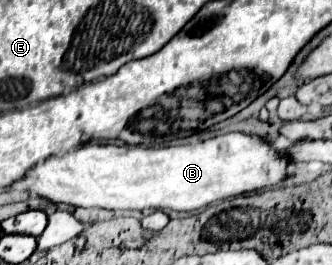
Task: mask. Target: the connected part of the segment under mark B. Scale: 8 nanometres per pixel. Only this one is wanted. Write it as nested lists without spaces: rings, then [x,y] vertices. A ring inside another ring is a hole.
[[[224,134],[216,138],[208,138],[188,146],[165,146],[155,148],[144,145],[128,145],[119,141],[100,144],[86,142],[78,150],[66,152],[60,156],[50,156],[44,162],[38,162],[34,168],[26,172],[26,180],[30,180],[28,192],[46,198],[54,204],[68,204],[80,208],[106,208],[106,210],[178,210],[178,212],[194,212],[206,208],[208,204],[224,198],[232,198],[238,194],[246,194],[252,190],[260,190],[266,186],[274,186],[286,178],[286,158],[278,154],[266,140],[252,134]]]

